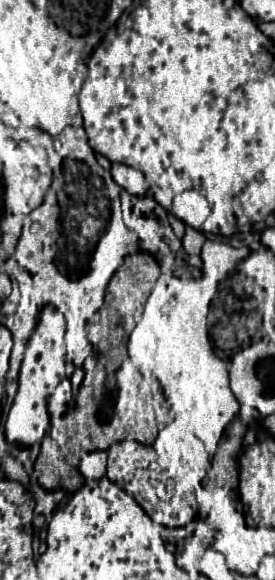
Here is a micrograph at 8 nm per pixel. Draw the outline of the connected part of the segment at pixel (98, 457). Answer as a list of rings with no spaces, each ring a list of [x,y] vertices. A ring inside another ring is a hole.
[[[93,451],[93,453],[83,455],[79,469],[87,479],[101,479],[107,471],[107,453],[105,451]]]

